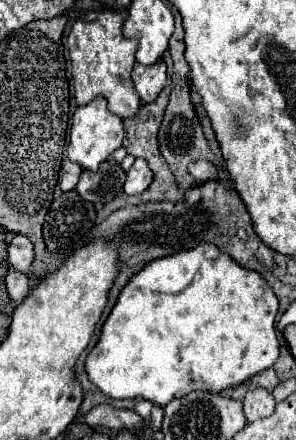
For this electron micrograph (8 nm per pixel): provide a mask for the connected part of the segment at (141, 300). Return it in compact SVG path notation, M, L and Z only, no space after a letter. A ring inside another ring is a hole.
M203 243L203 245L197 245L195 249L179 251L175 255L151 261L145 269L141 269L141 273L133 275L133 279L129 279L129 283L119 293L117 303L113 305L107 321L103 323L103 329L101 329L97 345L93 347L93 351L89 353L89 357L85 361L87 377L89 377L89 381L95 383L97 389L101 389L103 395L107 395L111 399L147 399L147 401L151 401L151 403L155 403L159 407L165 407L169 401L173 401L177 397L185 397L191 391L219 393L219 391L223 391L227 387L241 385L247 379L251 379L253 375L261 373L263 369L269 369L275 363L277 355L279 355L279 341L277 341L277 335L275 335L277 307L279 307L279 301L277 301L273 289L261 279L261 275L257 271L249 271L249 269L241 267L229 255L219 251L213 243Z

